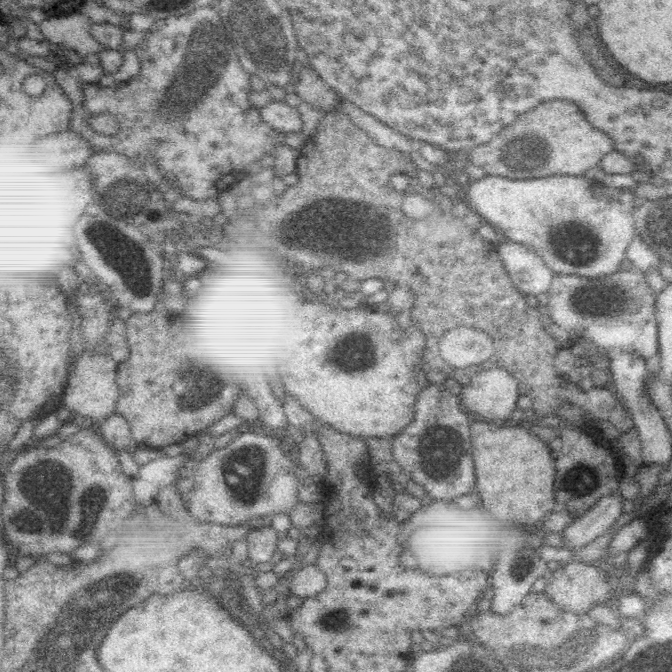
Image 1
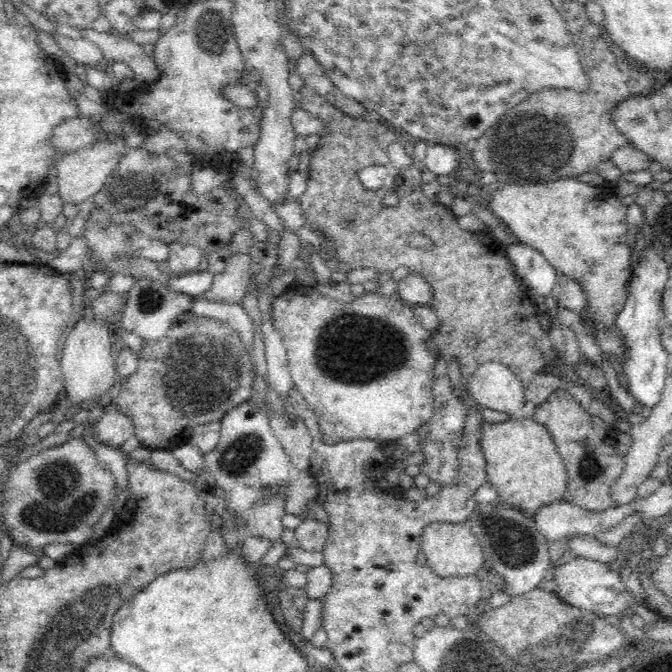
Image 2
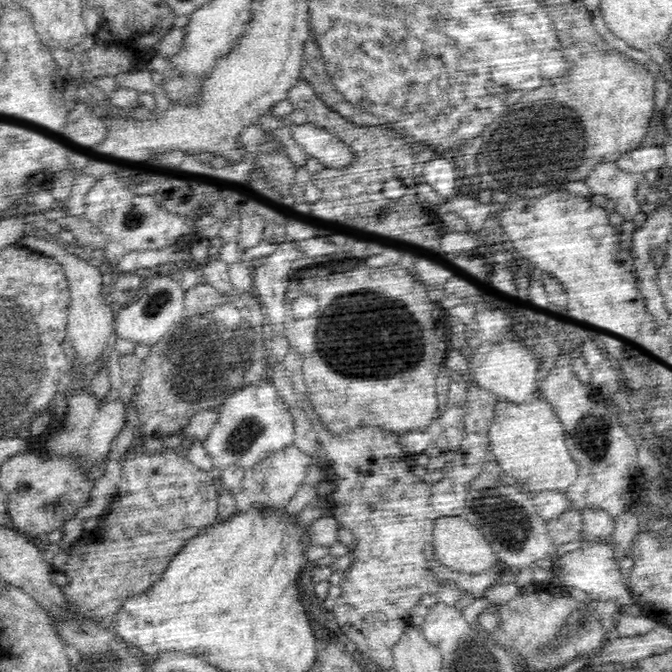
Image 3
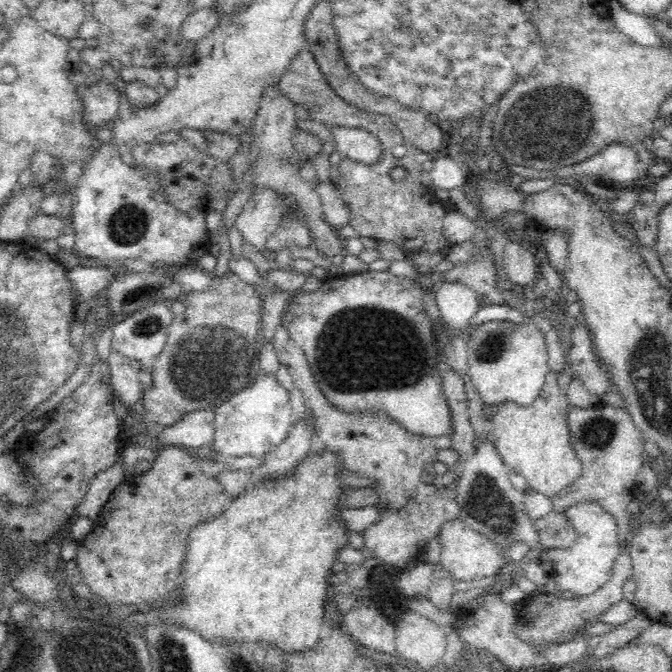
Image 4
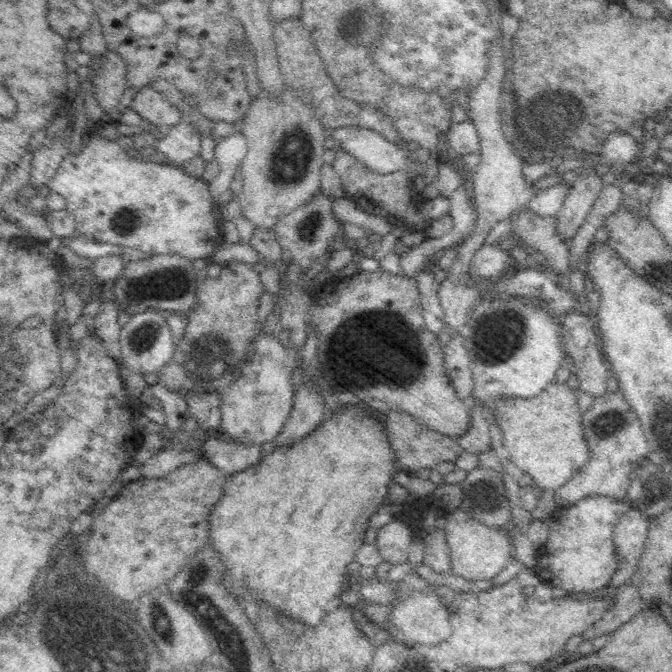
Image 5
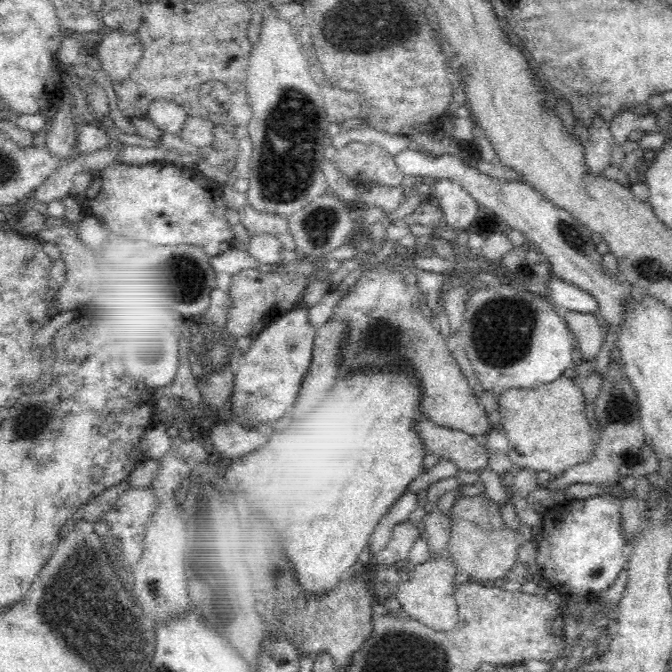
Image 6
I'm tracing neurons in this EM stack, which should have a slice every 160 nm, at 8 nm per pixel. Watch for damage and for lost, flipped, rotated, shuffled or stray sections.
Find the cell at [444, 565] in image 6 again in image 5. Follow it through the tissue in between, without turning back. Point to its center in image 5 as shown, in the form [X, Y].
[425, 620]

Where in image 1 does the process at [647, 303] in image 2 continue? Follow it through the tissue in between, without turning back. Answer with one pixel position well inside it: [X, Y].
[628, 371]

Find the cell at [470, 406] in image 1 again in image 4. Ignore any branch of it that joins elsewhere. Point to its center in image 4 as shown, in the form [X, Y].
[507, 362]

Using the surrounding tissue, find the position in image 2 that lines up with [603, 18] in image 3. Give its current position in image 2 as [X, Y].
[605, 13]

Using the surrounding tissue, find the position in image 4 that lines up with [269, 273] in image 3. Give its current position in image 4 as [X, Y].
[263, 289]

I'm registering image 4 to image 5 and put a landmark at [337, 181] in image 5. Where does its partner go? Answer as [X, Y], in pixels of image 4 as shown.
[337, 181]

